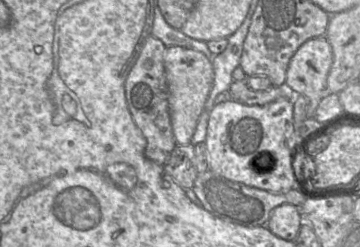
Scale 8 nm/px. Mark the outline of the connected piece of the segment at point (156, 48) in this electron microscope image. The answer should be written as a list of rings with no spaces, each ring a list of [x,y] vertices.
[[[153,35],[148,36],[136,63],[132,67],[125,81],[125,96],[129,111],[135,124],[140,129],[147,141],[145,156],[161,166],[165,164],[170,154],[177,146],[172,130],[168,102],[168,83],[164,64],[165,50],[166,46],[160,39],[154,37]]]

